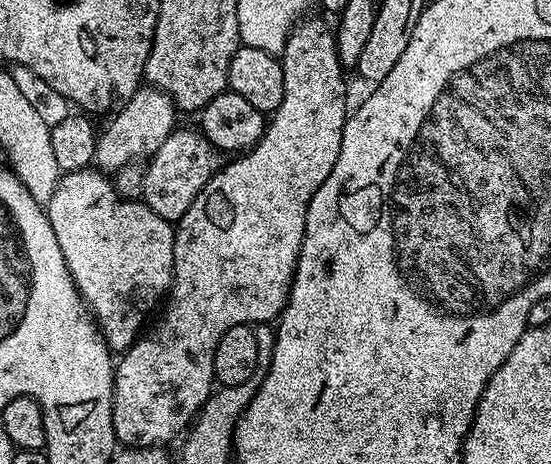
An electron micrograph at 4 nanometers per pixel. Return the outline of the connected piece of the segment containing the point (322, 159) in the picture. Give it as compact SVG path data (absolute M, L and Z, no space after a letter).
M310 18L300 21L287 36L287 43L283 46L281 55L283 75L285 76L285 96L281 96L281 104L270 115L259 143L251 147L242 156L236 157L239 158L236 162L228 161L219 173L212 174L211 179L205 184L205 188L201 188L201 192L195 197L193 204L189 204L185 216L181 216L181 220L175 226L175 243L173 244L175 278L171 282L169 293L166 295L165 305L162 307L162 310L164 309L163 315L160 316L159 323L151 331L148 329L146 333L136 338L134 344L128 350L122 351L120 358L123 359L120 362L118 359L114 363L113 432L115 433L115 441L120 447L162 447L167 444L163 442L169 441L170 438L177 437L176 439L178 439L192 425L193 419L198 415L201 407L207 403L207 397L213 392L213 383L215 382L213 356L217 352L217 344L221 344L221 336L225 336L225 332L229 332L229 328L234 326L251 326L256 324L255 322L263 322L259 324L274 323L283 312L283 306L286 304L291 291L291 282L295 278L299 253L303 247L307 205L309 200L313 200L313 192L317 192L317 188L321 188L321 184L325 184L325 176L329 176L329 172L333 172L333 164L337 164L337 156L341 152L341 136L349 117L347 82L343 79L345 68L339 62L339 53L335 47L335 35L332 27L330 25L326 26L323 22L318 22L315 18Z

